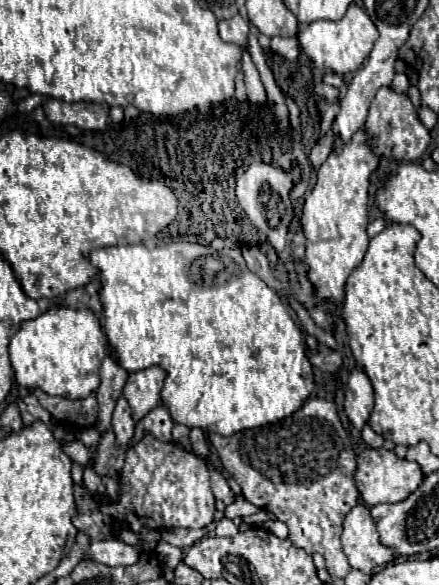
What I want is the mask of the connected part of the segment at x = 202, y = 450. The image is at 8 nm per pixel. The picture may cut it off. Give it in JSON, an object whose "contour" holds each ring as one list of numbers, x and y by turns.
{"contour":[[194,427,190,429,190,441,192,441,192,451,198,455,198,457,208,457,208,443,206,443,206,437,204,437,204,431]]}

